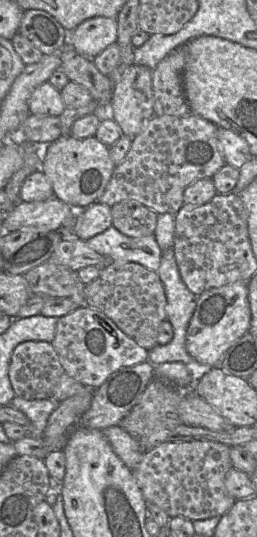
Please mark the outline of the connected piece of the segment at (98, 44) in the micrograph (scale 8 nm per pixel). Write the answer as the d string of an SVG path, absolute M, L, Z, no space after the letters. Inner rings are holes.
M93 17L68 34L68 45L77 54L93 59L117 41L117 18Z

